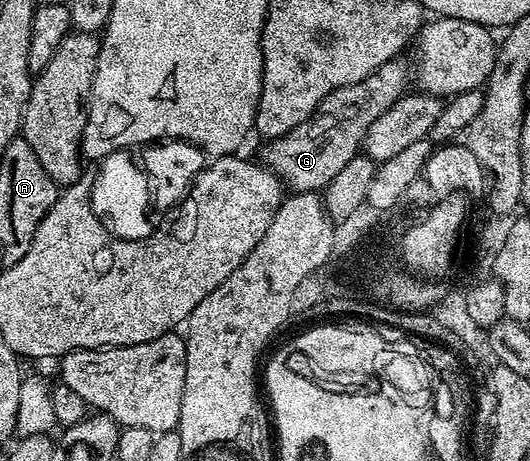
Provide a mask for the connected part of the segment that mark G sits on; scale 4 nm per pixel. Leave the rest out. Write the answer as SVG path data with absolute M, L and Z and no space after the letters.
M404 58L387 60L379 70L362 78L362 82L354 82L350 86L342 86L326 94L326 98L320 103L319 111L306 122L294 126L294 130L276 140L268 140L265 143L263 163L271 168L285 189L292 192L319 193L327 188L330 182L334 182L334 177L346 167L346 162L350 162L350 158L357 156L370 126L378 118L382 118L382 114L386 114L386 110L390 110L390 106L394 106L394 102L398 102L401 96L409 91L408 84L410 88L410 64L408 68Z

